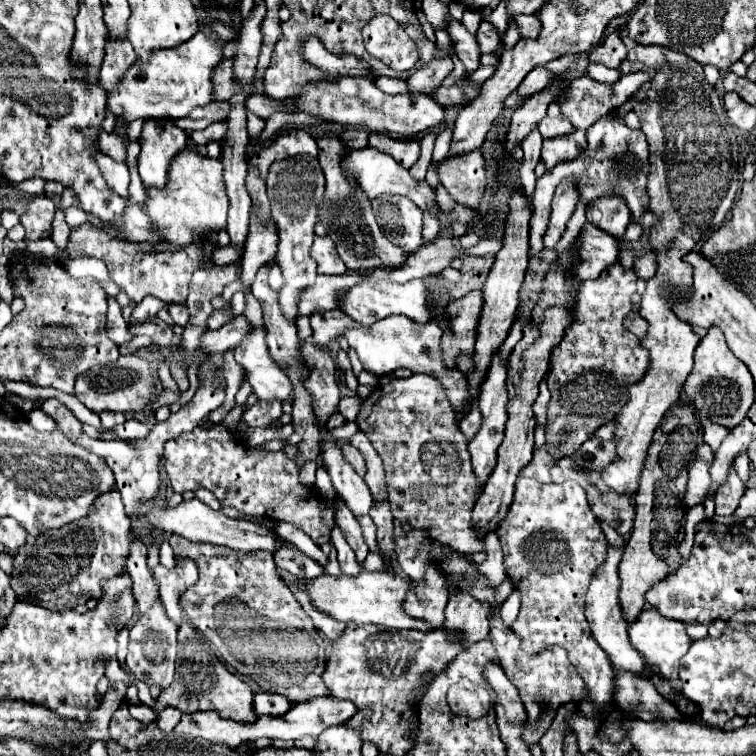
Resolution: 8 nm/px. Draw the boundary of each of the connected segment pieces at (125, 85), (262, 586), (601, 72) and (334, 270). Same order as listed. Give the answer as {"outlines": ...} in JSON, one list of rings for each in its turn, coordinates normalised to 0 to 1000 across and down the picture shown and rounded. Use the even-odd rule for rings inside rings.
{"outlines":[[[[262,42],[254,53],[222,63],[206,66],[198,74],[193,87],[177,87],[167,95],[159,111],[143,127],[143,143],[153,153],[164,153],[167,159],[180,156],[243,156],[251,151],[254,143],[270,140],[283,132],[280,122],[280,95],[296,79],[294,61],[286,50]],[[183,90],[183,93],[180,93]]],[[[225,709],[222,717],[230,725],[235,741],[257,741],[257,746],[262,749],[265,765],[238,788],[238,796],[254,828],[286,854],[286,865],[299,881],[320,894],[331,894],[349,915],[373,918],[384,929],[402,929],[410,923],[434,921],[434,913],[429,910],[429,902],[423,897],[431,881],[426,841],[370,765],[357,730],[312,730],[296,722],[251,717],[241,709]]],[[[778,85],[772,98],[780,101],[783,106],[788,103],[791,108],[815,108],[817,101],[820,101],[815,93],[807,93],[807,90],[788,90],[788,85]]],[[[415,312],[410,336],[421,349],[421,362],[455,362],[460,357],[455,344],[450,344],[444,323],[439,323],[437,312]]]]}

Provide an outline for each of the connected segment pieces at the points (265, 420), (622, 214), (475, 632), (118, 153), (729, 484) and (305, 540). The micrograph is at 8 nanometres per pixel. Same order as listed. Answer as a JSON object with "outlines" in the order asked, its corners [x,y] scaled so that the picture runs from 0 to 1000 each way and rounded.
{"outlines":[[[[347,532],[325,540],[320,545],[320,556],[325,563],[347,563],[354,566],[357,561],[365,558],[365,553],[373,548],[373,534],[370,532]]],[[[810,259],[810,262],[794,262],[786,265],[783,272],[778,272],[775,280],[778,294],[791,299],[794,304],[815,312],[815,317],[823,317],[828,299],[833,296],[833,280],[825,265]]],[[[598,783],[589,804],[585,831],[593,839],[593,847],[619,857],[646,841],[646,796],[632,796],[622,786]]],[[[132,177],[132,201],[146,206],[153,214],[167,214],[167,196],[169,196],[169,183],[156,180],[156,177]]],[[[968,619],[968,624],[963,624],[963,635],[958,635],[958,640],[952,643],[952,651],[947,651],[944,656],[947,680],[966,683],[974,675],[981,653],[984,653],[984,638],[976,632],[974,622]]],[[[370,690],[365,697],[365,704],[372,712],[389,720],[426,750],[433,747],[434,737],[401,701],[386,696],[386,693]]]]}

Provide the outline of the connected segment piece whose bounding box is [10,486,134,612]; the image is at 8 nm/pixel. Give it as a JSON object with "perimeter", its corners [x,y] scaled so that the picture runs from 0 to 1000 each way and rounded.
{"perimeter":[[[151,643],[148,651],[138,651],[132,661],[127,661],[124,675],[95,693],[85,693],[82,698],[71,698],[58,704],[56,709],[37,712],[34,720],[21,728],[19,733],[19,754],[16,754],[16,778],[24,780],[24,786],[32,786],[34,796],[61,802],[63,807],[95,807],[103,799],[114,799],[119,791],[132,794],[135,791],[135,767],[143,767],[148,762],[167,757],[167,741],[169,741],[169,725],[175,720],[175,693],[172,685],[164,677],[164,667],[159,659],[156,646]]]}

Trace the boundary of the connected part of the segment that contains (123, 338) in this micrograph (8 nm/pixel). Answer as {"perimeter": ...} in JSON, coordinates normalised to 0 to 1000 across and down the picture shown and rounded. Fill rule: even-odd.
{"perimeter":[[[143,392],[143,418],[140,421],[143,421],[140,439],[143,439],[143,447],[146,450],[151,450],[153,455],[164,455],[164,452],[175,450],[175,444],[169,442],[169,429],[161,421],[159,402],[153,399],[151,392]]]}

